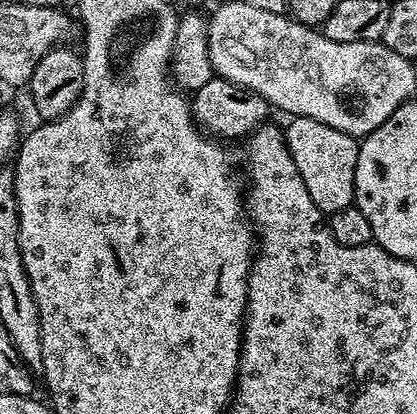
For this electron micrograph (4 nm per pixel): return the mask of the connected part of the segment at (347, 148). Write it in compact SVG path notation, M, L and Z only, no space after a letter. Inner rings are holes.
M291 117L287 122L290 123L284 126L286 147L296 162L296 172L300 172L304 180L304 188L308 188L308 196L312 196L312 204L316 204L316 208L320 208L327 216L351 205L354 200L359 139L355 135L340 132L340 128L320 124L320 120Z

